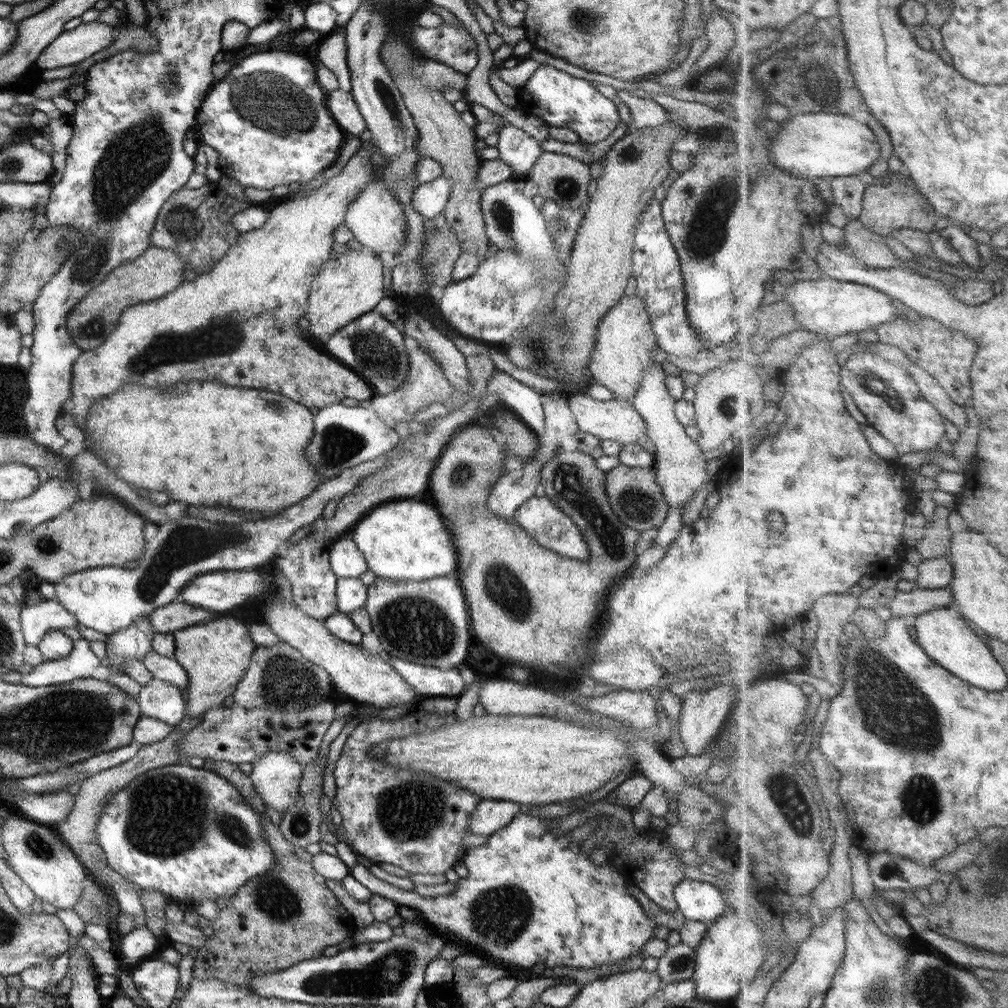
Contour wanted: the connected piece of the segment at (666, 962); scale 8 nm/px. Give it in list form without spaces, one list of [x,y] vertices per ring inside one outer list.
[[[686,944],[668,946],[668,950],[658,959],[655,970],[665,983],[675,983],[692,978],[695,969],[695,950]]]

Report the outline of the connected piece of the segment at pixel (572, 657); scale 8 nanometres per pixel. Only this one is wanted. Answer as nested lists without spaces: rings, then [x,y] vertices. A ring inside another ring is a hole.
[[[481,421],[468,423],[462,426],[458,432],[451,436],[448,445],[443,449],[438,463],[432,469],[429,478],[429,488],[427,496],[434,498],[434,505],[446,506],[446,498],[450,498],[456,508],[459,506],[469,506],[470,520],[466,522],[463,514],[460,511],[454,510],[454,518],[446,521],[447,527],[450,529],[452,538],[454,540],[455,551],[457,554],[457,570],[456,578],[459,585],[464,591],[465,601],[468,608],[470,608],[470,624],[471,633],[474,636],[474,641],[477,644],[479,651],[489,655],[496,654],[500,658],[508,658],[510,662],[516,662],[520,666],[530,668],[534,672],[540,670],[552,670],[552,676],[556,678],[575,678],[576,680],[583,678],[583,671],[590,662],[586,662],[588,654],[593,655],[593,644],[595,643],[594,636],[599,631],[599,626],[603,623],[603,616],[605,611],[605,602],[611,586],[619,583],[624,577],[629,576],[634,568],[637,559],[635,546],[640,539],[641,533],[646,530],[657,530],[660,528],[668,514],[669,504],[664,498],[662,487],[656,480],[651,468],[631,468],[628,466],[619,465],[612,468],[610,472],[602,472],[596,466],[594,459],[590,454],[575,452],[561,452],[554,459],[544,464],[540,470],[540,482],[544,486],[545,496],[532,495],[524,504],[521,504],[515,512],[512,520],[504,520],[500,516],[496,516],[487,505],[488,497],[494,483],[501,477],[503,470],[502,461],[504,461],[504,446],[498,442],[491,433],[490,427],[485,426]]]

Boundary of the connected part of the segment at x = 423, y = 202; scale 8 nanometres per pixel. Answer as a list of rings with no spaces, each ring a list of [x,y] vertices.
[[[444,176],[418,186],[411,198],[411,205],[423,218],[438,217],[450,198],[452,182]]]

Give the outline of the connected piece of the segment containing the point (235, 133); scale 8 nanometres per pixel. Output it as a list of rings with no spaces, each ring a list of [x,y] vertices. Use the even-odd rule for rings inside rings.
[[[271,48],[266,52],[256,52],[256,54],[246,56],[246,58],[241,61],[233,61],[232,68],[227,75],[223,79],[217,80],[216,83],[211,86],[211,89],[202,101],[199,113],[196,115],[195,131],[200,144],[208,144],[208,146],[212,146],[212,148],[218,152],[218,164],[222,175],[236,179],[236,182],[238,182],[243,189],[253,187],[262,188],[262,190],[272,190],[272,188],[276,188],[276,186],[286,186],[293,182],[304,185],[333,164],[336,158],[338,158],[338,153],[342,149],[343,141],[346,140],[347,133],[334,120],[332,114],[330,114],[330,110],[328,110],[327,107],[326,91],[317,81],[315,69],[316,66],[310,62],[307,57]]]

